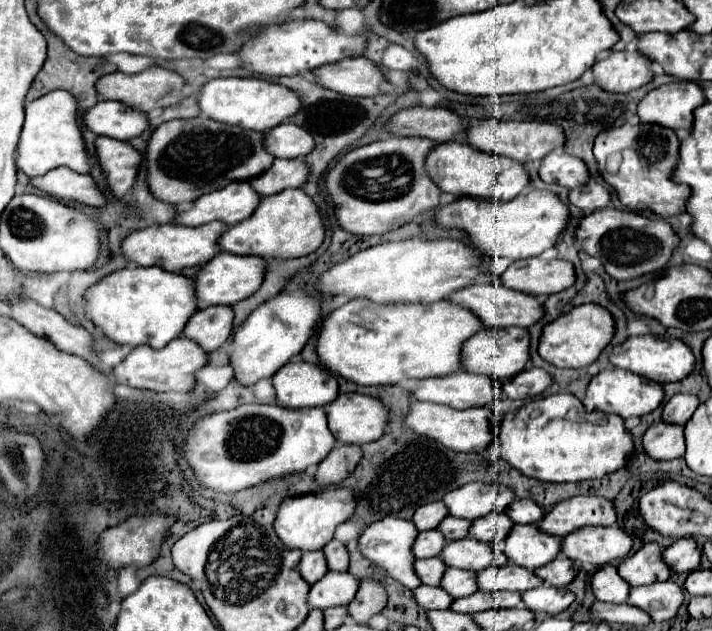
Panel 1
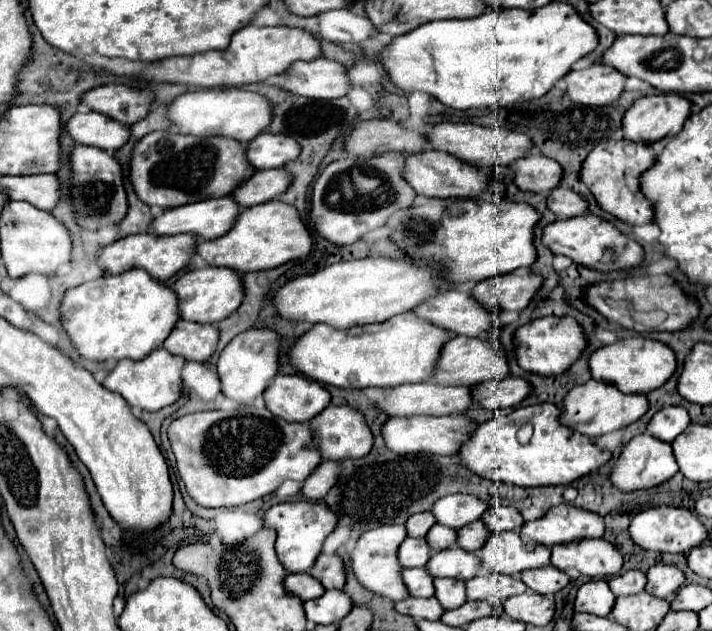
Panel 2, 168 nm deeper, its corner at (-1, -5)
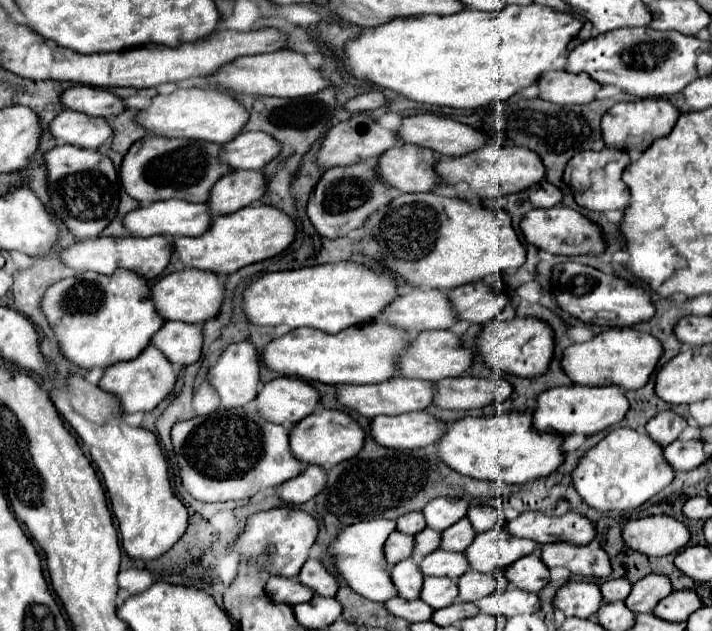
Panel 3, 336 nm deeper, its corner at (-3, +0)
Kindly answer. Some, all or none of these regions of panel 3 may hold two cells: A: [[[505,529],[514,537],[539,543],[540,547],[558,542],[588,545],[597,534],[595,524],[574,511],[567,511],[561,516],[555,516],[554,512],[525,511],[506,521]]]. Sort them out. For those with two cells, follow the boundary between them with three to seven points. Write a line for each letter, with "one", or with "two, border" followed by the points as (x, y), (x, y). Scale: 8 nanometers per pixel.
A: one

